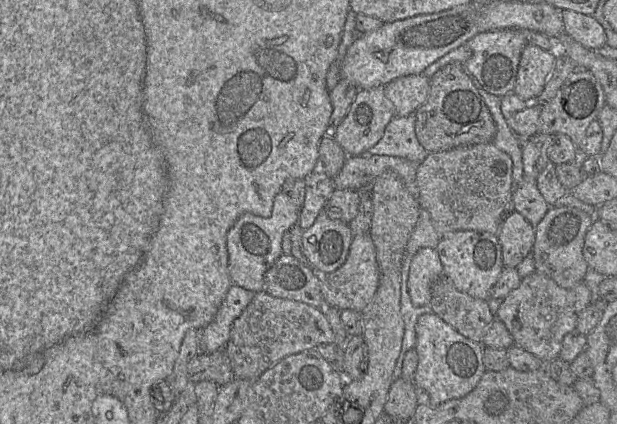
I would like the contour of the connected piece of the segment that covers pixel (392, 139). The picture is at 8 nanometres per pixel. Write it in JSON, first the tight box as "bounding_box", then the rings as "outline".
{"bounding_box":[362,113,429,163],"outline":[[[415,113],[394,116],[387,124],[382,138],[362,155],[388,155],[422,163],[429,154],[417,140]]]}

